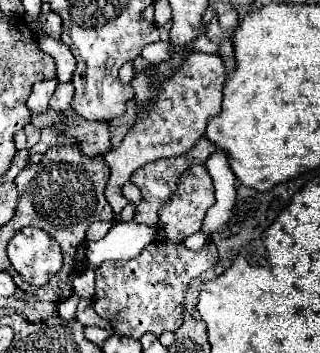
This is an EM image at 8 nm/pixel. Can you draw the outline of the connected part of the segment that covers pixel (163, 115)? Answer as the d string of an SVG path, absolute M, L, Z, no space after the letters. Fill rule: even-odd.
M191 52L187 60L171 72L171 76L157 76L149 66L149 62L141 56L133 60L133 70L157 78L157 98L151 104L147 104L147 108L141 106L137 110L139 116L133 128L127 132L121 146L113 148L103 156L111 168L111 178L105 188L105 198L115 212L113 226L120 222L120 212L129 204L121 188L135 172L133 168L141 168L143 164L161 158L185 154L205 134L209 116L217 116L221 112L221 84L225 80L225 66L221 58L215 54Z

